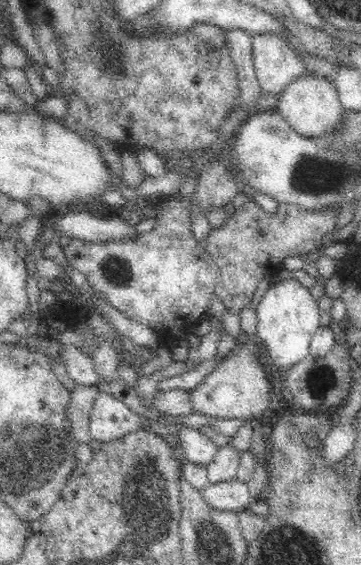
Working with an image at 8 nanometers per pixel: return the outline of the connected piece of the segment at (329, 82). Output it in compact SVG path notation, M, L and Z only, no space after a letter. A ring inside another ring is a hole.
M304 73L295 78L279 95L278 111L292 128L304 137L317 137L328 129L336 126L344 114L345 109L340 102L338 87L336 87L336 73L317 75Z

